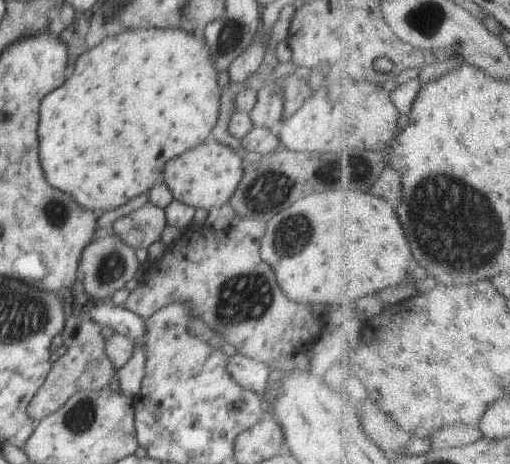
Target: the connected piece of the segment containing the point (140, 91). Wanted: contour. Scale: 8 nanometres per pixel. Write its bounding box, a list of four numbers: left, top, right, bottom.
[39,28,222,215]

